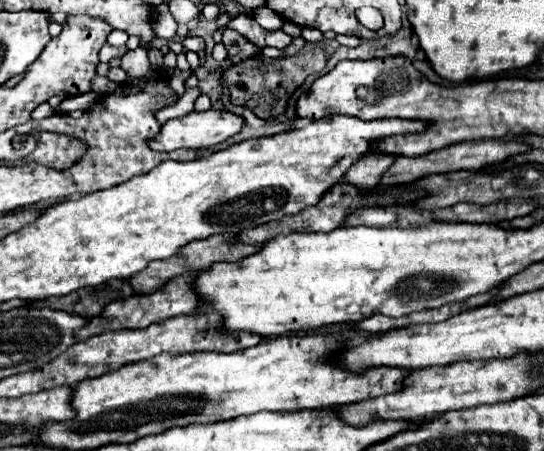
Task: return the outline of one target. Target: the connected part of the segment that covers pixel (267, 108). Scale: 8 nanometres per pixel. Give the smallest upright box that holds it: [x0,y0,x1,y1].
[223,42,327,120]

